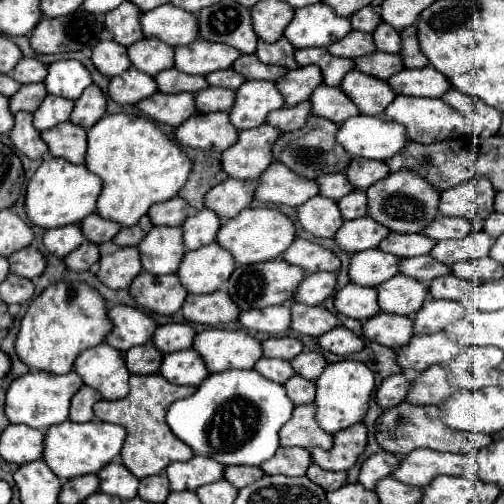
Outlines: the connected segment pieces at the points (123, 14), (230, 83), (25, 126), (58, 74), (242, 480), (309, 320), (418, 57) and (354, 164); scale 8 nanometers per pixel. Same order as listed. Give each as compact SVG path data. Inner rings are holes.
M126 1L118 9L106 13L106 31L112 33L112 39L124 47L130 47L132 43L144 39L142 27L140 27L140 15L142 11L132 3Z
M232 69L214 71L214 73L206 75L206 80L210 86L234 89L234 91L236 91L236 89L238 89L238 87L240 87L244 81L246 81L246 79L244 79L240 73L232 71ZM240 81L242 81L242 83L240 83Z
M16 113L16 125L10 131L10 139L14 147L30 159L44 159L48 155L48 145L42 141L40 131L32 125L32 113Z
M60 59L48 65L48 77L44 81L50 95L66 99L78 99L90 83L90 71L76 59Z
M226 467L224 469L224 479L230 481L236 489L242 489L246 485L252 485L256 479L260 479L264 471L260 467Z
M304 303L292 305L292 325L290 327L296 333L320 337L338 325L340 325L338 317L320 305L316 305L316 307L310 307Z
M410 25L406 27L402 33L402 61L404 61L405 68L422 68L428 65L428 59L426 55L420 51L420 45L418 45L418 35L416 35L416 27Z
M352 159L350 167L346 171L348 179L356 189L368 189L376 181L388 177L388 165L380 161L368 161L368 159Z

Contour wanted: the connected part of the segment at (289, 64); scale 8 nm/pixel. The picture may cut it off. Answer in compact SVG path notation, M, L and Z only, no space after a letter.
M278 39L276 43L266 43L266 41L258 41L258 49L256 49L256 57L262 63L270 63L270 65L280 65L286 69L296 69L298 63L294 59L294 47L288 43L288 39Z

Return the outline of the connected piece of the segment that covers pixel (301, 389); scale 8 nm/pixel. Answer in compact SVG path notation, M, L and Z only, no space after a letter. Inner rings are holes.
M294 375L292 379L288 379L288 383L284 387L288 391L288 397L296 405L312 403L312 399L316 397L316 385L314 385L314 381L308 381L308 379L300 377L300 375Z

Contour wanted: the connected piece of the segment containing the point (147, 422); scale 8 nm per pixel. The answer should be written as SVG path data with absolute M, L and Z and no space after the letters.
M160 373L132 375L128 397L120 399L120 401L104 401L102 399L94 405L94 415L100 421L110 421L110 423L116 423L116 425L122 425L128 429L128 437L126 437L120 457L122 457L122 463L138 479L144 479L148 475L158 475L174 461L192 459L192 455L194 455L192 449L184 441L178 441L176 435L170 433L170 427L166 423L166 411L176 399L190 397L194 391L196 391L194 387L168 383L168 379L164 379Z

